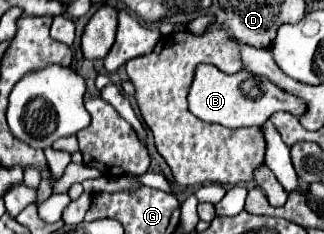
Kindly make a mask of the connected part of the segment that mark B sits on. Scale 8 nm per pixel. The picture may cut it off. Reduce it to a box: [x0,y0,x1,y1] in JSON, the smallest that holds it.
[188,64,304,128]

